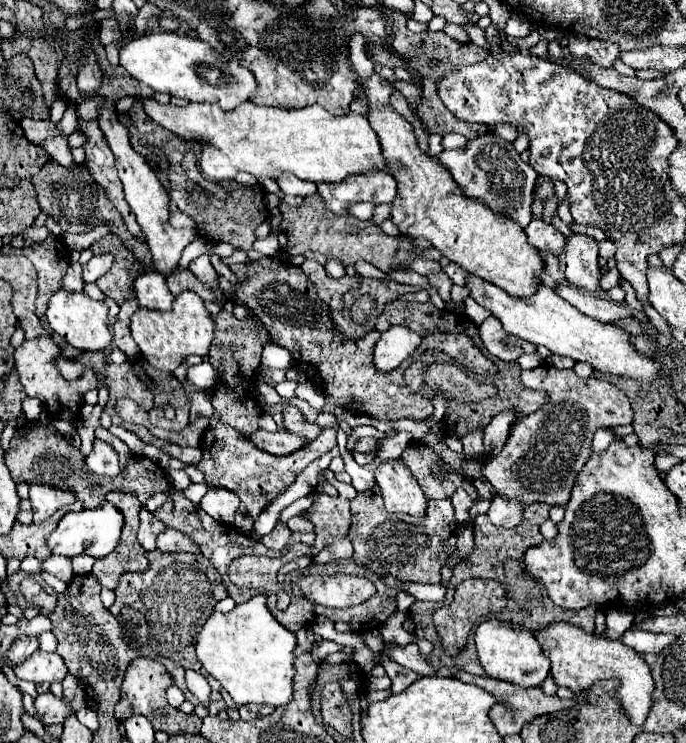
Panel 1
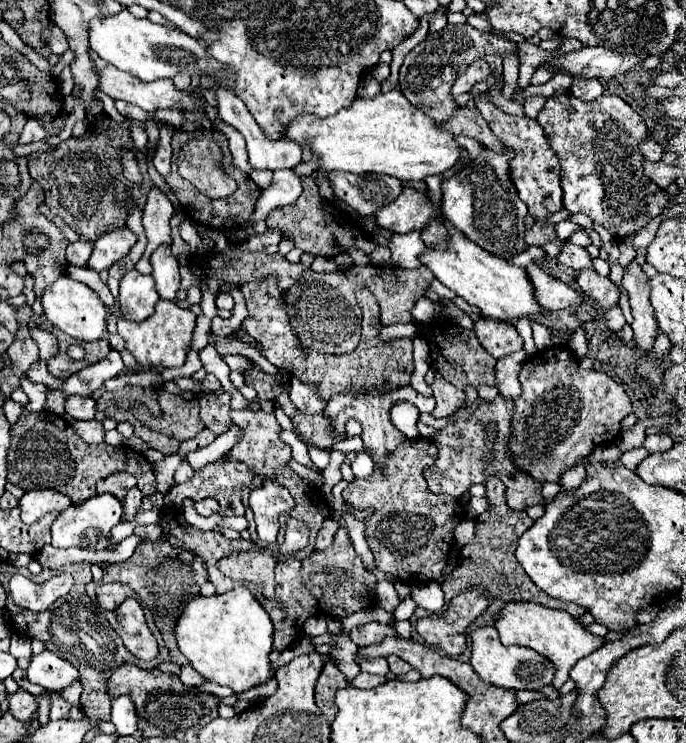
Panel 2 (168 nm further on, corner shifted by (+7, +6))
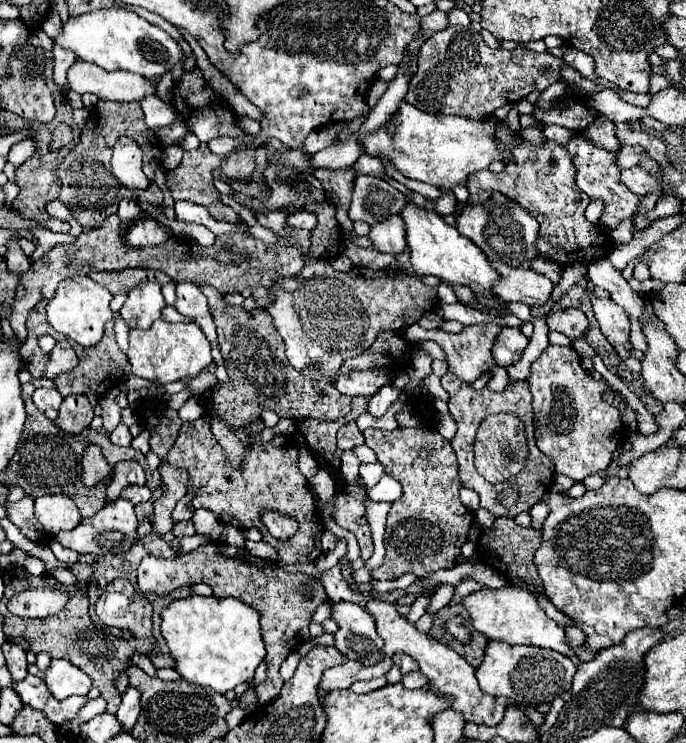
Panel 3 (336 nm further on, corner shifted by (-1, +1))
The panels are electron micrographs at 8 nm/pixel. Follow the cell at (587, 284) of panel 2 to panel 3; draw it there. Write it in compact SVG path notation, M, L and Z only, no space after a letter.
M591 295L591 303L603 335L607 337L615 353L621 359L625 359L625 355L633 351L629 343L629 317L625 317L625 311L619 305L615 305L615 301L611 299L599 299Z

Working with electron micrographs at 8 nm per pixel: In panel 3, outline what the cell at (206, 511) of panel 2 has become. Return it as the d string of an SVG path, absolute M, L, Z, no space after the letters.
M197 509L195 515L193 515L193 525L195 525L195 531L199 535L205 535L209 541L217 543L219 537L221 537L221 531L225 525L221 525L221 521L217 519L215 513L207 511L207 509Z

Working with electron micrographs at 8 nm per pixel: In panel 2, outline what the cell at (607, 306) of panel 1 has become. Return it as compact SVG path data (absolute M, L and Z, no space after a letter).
M531 262L527 266L527 272L529 272L529 278L533 280L535 294L537 294L537 300L541 302L541 306L545 306L549 310L575 312L585 302L585 298L577 290L573 290L565 282L553 278L545 270L541 270L535 262Z

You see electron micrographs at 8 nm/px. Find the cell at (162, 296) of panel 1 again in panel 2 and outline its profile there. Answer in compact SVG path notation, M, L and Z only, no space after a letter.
M131 270L121 280L119 290L119 308L121 316L127 320L145 320L155 312L159 296L155 292L153 276L141 274L139 270Z

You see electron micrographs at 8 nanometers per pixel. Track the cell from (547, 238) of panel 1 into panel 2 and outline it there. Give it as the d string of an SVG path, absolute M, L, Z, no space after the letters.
M563 240L559 246L559 256L557 260L573 270L583 270L583 268L593 268L589 252L577 244L571 244L569 240Z

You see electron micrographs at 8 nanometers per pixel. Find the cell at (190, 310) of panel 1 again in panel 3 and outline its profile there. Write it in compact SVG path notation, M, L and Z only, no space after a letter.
M157 319L149 329L131 329L129 331L129 351L127 351L131 373L147 379L157 385L179 381L185 377L195 377L211 361L211 347L197 323L167 323Z

